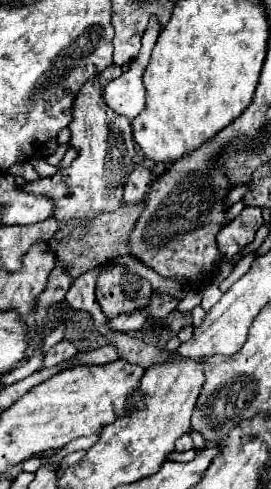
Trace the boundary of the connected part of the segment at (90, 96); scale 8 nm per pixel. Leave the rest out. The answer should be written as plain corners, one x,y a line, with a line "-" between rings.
119,66
105,68
93,82
87,82
73,106
73,122
69,124
71,140
69,146
77,150
77,158
67,168
59,168
51,178
39,178
35,182
27,182
23,188
37,194
49,194
57,202
55,220
59,224
67,224
73,220
91,220
95,216
113,212
121,206
125,178
129,178
133,170
135,142
129,118
113,112
103,98
103,88
109,80
121,74

